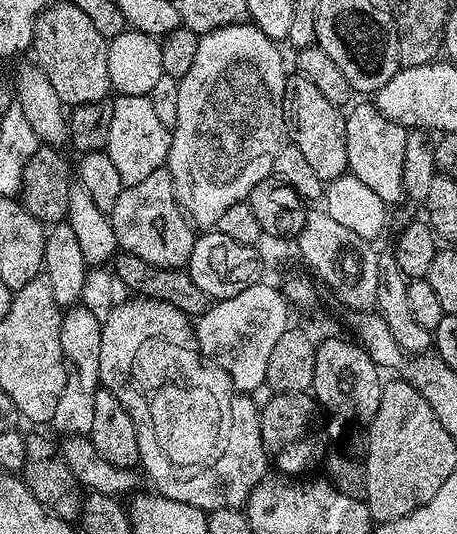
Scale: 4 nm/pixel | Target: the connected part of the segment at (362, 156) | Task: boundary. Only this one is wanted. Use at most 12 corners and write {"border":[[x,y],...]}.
{"border":[[376,105],[345,114],[348,173],[402,201],[406,127]]}

